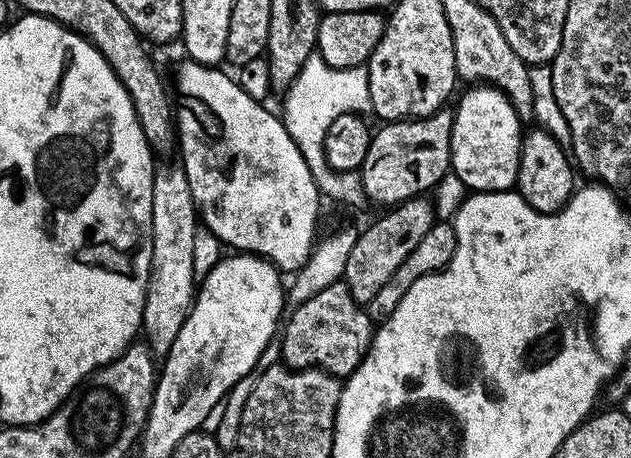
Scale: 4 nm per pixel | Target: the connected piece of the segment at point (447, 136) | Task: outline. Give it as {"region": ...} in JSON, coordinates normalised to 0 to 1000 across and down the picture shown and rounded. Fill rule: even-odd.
{"region":[[[704,231],[694,245],[659,262],[621,262],[588,299],[585,336],[572,369],[575,410],[590,439],[624,450],[658,428],[681,421],[715,365],[715,295],[719,242]]]}

